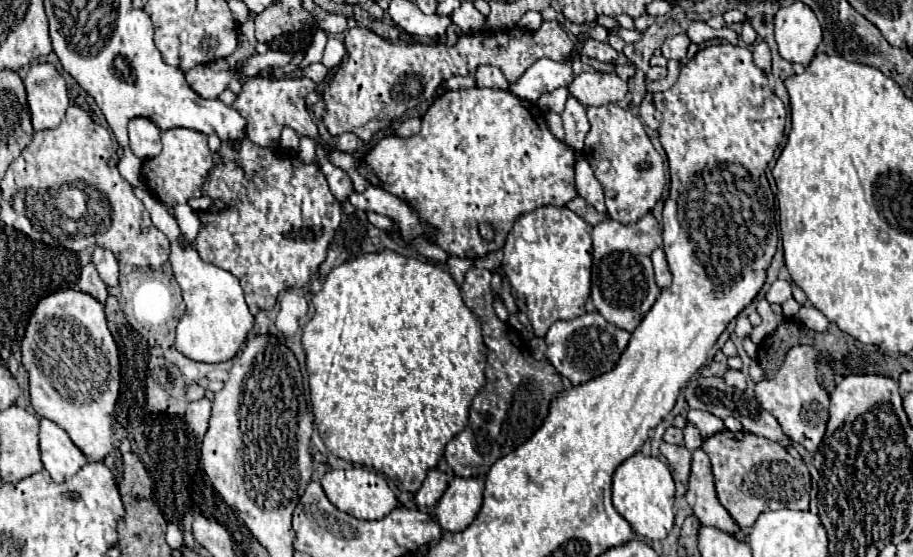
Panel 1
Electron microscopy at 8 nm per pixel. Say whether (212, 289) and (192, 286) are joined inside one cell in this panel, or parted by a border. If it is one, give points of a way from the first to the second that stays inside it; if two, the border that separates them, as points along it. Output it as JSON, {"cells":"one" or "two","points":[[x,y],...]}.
{"cells":"one","points":[[200,278]]}

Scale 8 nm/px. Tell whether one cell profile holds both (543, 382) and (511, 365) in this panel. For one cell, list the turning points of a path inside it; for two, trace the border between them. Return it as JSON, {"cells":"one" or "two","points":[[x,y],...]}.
{"cells":"one","points":[[527,375]]}

